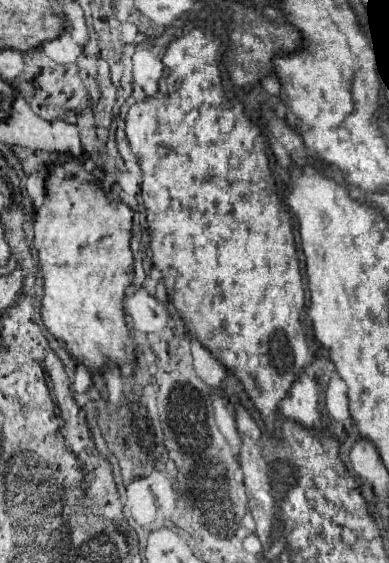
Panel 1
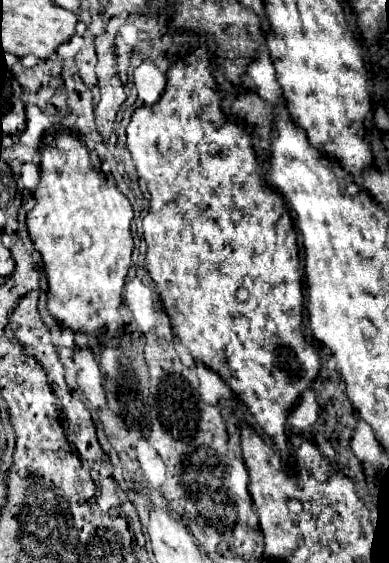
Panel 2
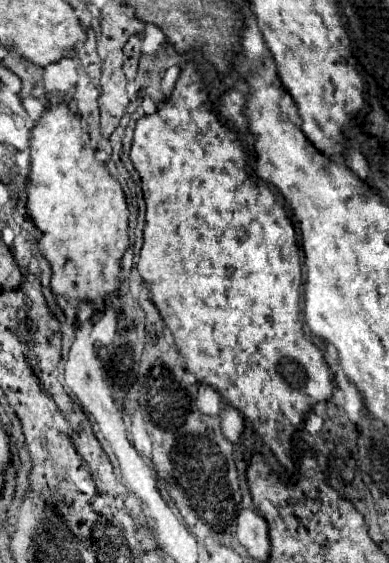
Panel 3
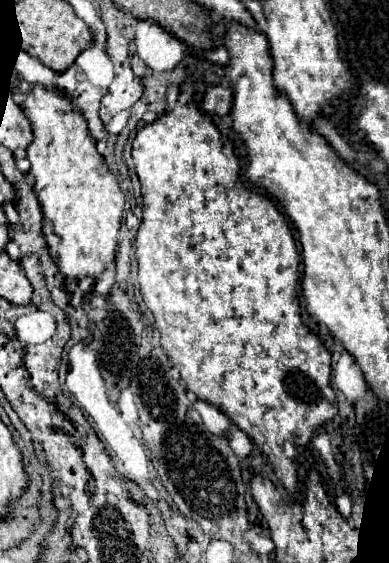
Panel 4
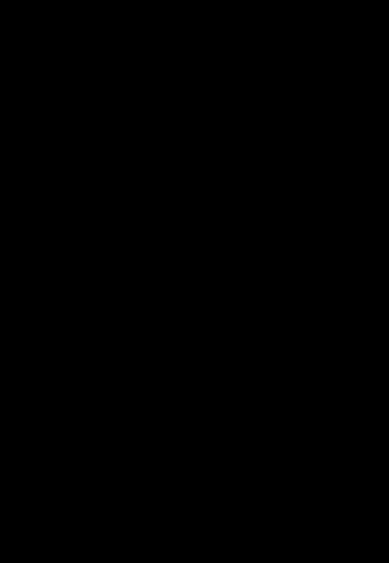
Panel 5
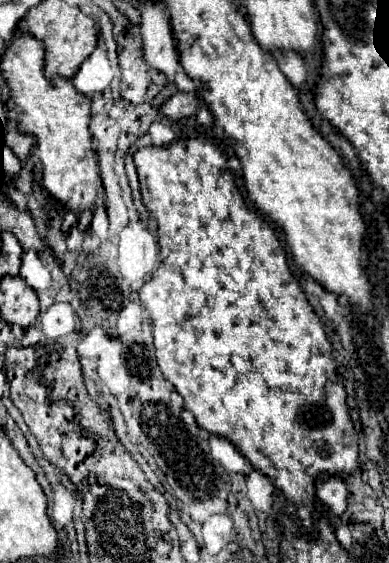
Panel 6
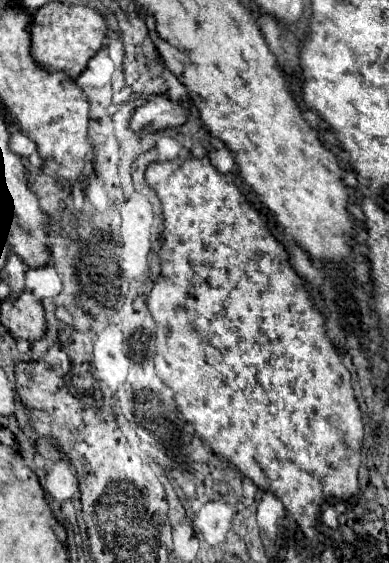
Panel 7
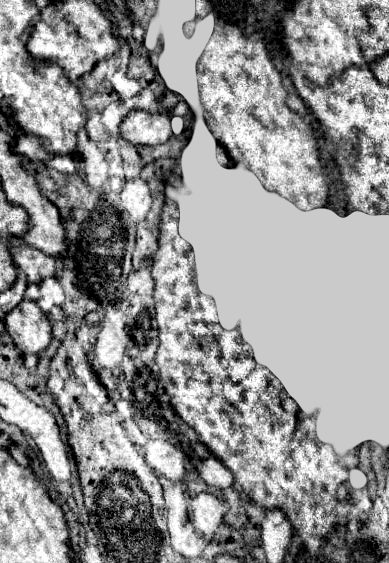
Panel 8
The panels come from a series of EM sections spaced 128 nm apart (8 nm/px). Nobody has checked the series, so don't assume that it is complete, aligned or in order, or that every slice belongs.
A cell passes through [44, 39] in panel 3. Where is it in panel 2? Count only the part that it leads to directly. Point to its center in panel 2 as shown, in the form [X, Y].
[18, 18]

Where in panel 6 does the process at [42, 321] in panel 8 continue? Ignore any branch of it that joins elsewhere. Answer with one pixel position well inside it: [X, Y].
[18, 301]

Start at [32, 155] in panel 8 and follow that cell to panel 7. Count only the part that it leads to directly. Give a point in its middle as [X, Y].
[22, 146]

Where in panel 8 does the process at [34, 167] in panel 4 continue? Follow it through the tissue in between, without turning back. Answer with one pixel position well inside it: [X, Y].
[41, 98]

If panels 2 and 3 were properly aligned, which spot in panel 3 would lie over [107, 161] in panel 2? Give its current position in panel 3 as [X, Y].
[107, 161]

